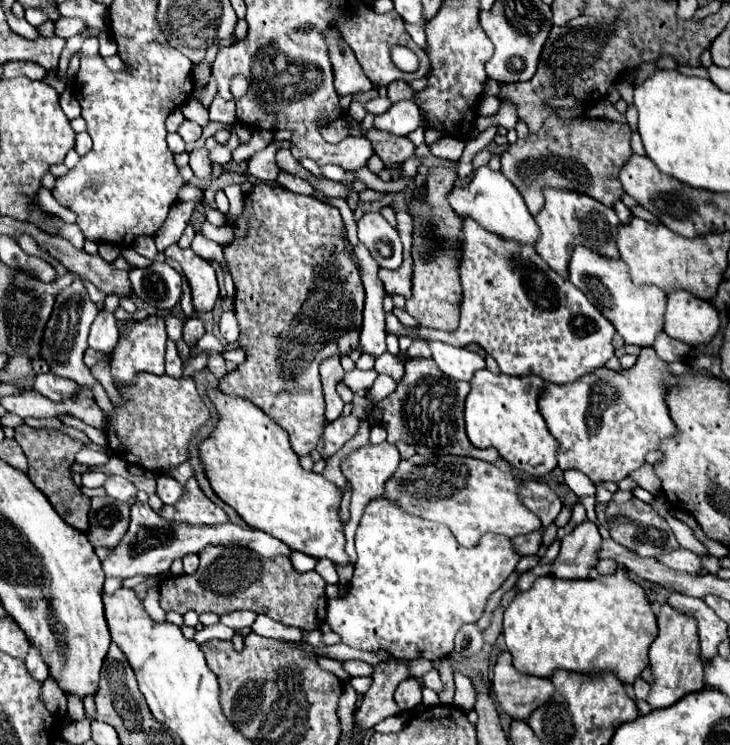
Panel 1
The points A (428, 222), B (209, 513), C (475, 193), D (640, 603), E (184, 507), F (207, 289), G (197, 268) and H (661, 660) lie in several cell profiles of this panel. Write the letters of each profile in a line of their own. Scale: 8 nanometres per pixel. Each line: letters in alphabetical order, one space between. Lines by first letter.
A
B E
C
D
F G
H

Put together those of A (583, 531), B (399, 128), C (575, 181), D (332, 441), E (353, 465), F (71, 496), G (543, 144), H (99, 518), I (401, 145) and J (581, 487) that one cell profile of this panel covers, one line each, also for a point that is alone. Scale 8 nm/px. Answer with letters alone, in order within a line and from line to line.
A
B
C G
D
E
F
H
I
J

